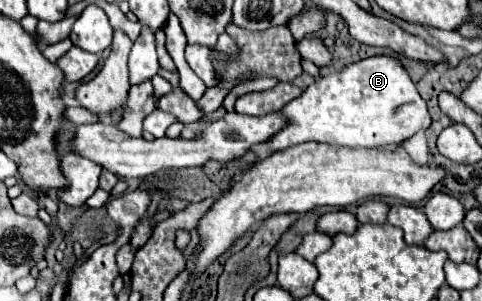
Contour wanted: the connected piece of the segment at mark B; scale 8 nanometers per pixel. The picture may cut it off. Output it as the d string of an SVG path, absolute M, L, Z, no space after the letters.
M393 55L367 57L359 63L347 65L343 71L329 73L317 79L277 113L287 117L287 125L275 133L275 137L265 141L265 145L275 151L307 141L369 149L381 145L401 145L421 127L429 127L431 123L427 105L417 93L415 83L403 63Z

